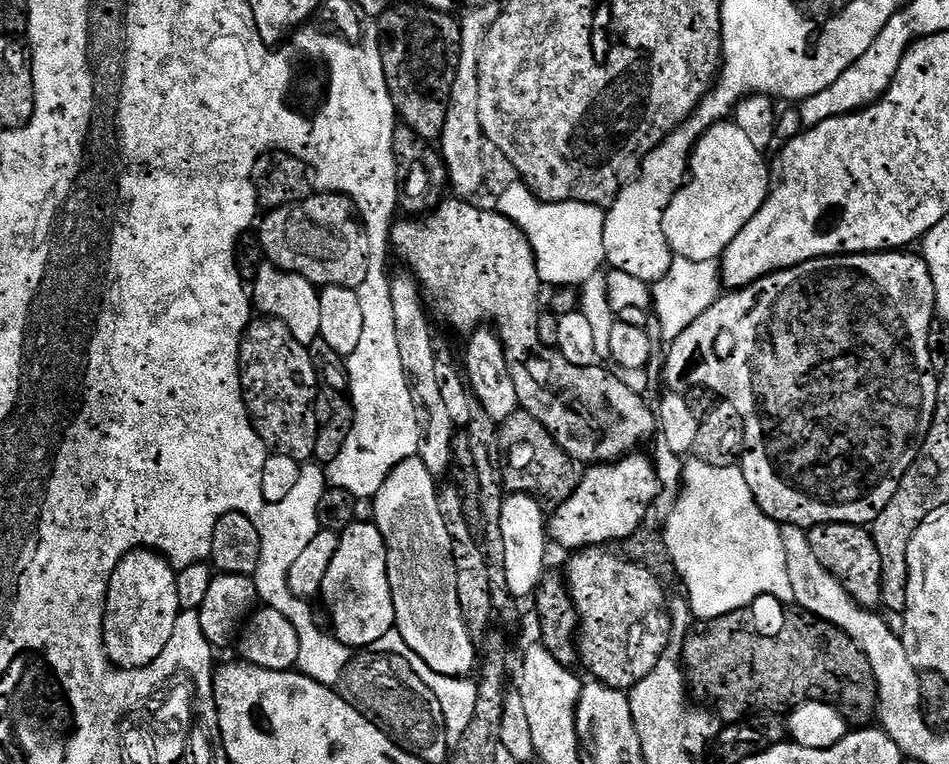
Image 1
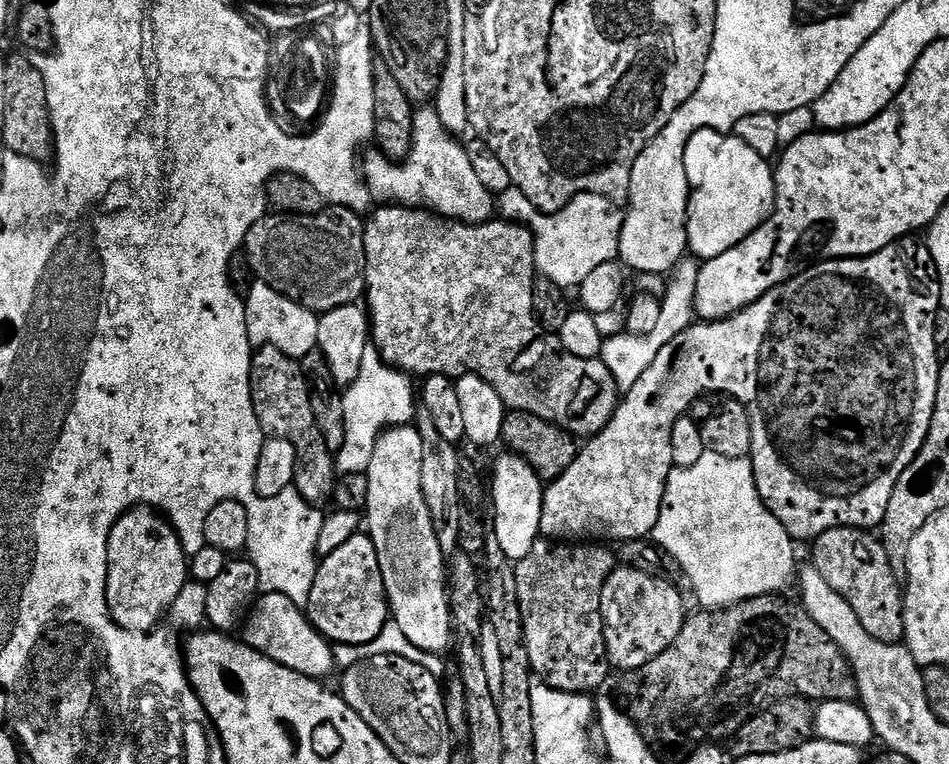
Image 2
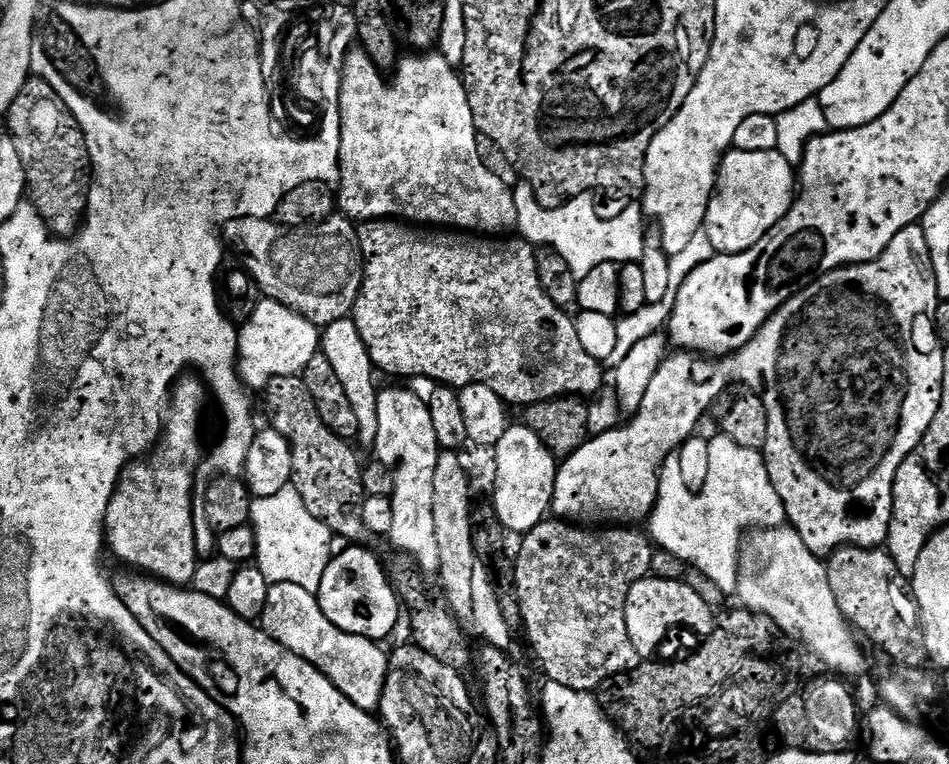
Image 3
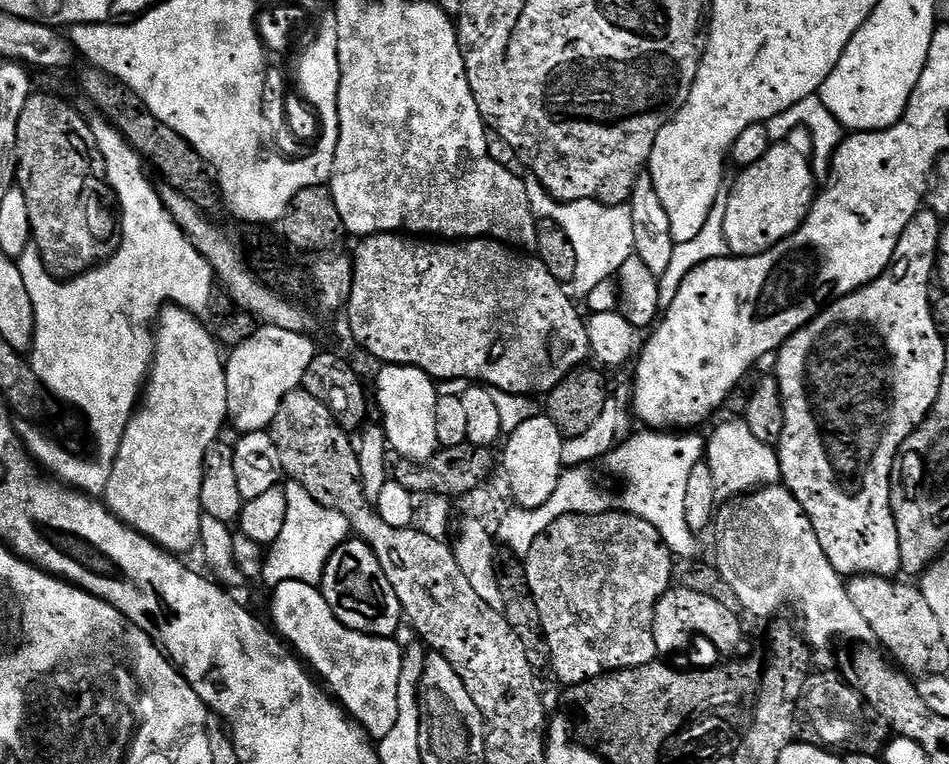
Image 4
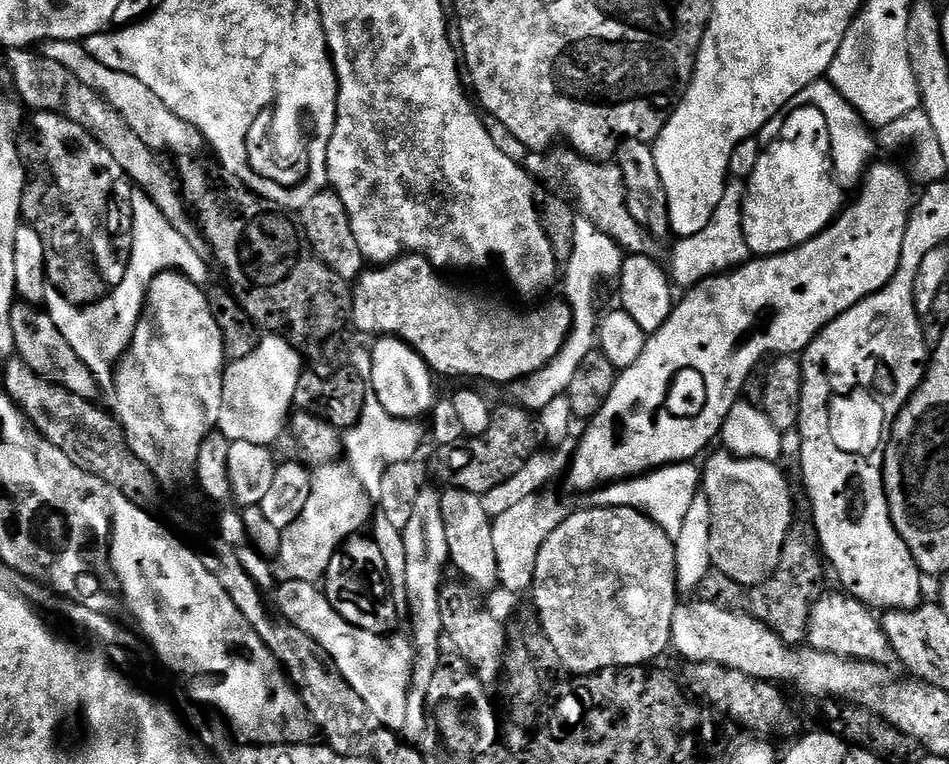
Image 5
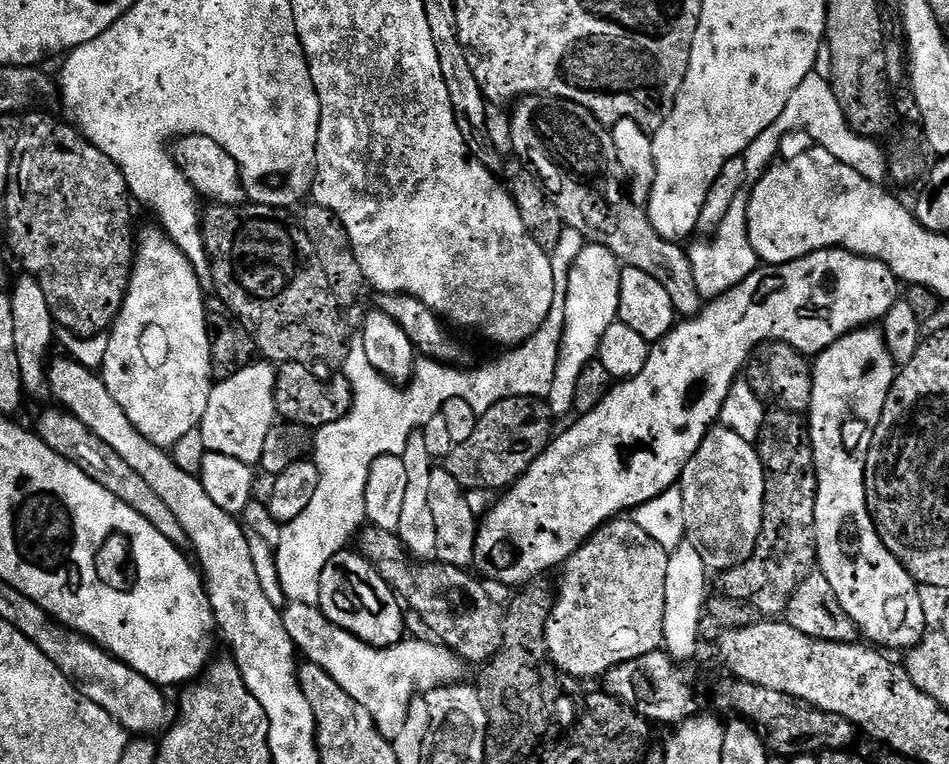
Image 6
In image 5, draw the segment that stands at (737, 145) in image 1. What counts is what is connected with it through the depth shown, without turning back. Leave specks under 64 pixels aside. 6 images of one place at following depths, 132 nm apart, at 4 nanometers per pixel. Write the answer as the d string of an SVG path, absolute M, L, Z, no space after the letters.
M809 106L806 108L798 108L787 113L788 121L780 128L781 140L776 140L772 145L765 147L758 158L758 166L754 166L754 174L750 174L746 178L748 189L745 190L744 196L742 192L742 203L738 210L742 214L742 230L744 237L748 243L748 251L753 257L763 258L766 256L781 256L784 252L789 252L791 248L797 248L799 244L805 244L815 238L819 232L825 232L829 224L840 215L845 207L846 199L844 200L845 189L842 187L839 180L834 175L832 167L832 143L830 142L830 126L826 126L826 118L822 118L820 113L815 108Z

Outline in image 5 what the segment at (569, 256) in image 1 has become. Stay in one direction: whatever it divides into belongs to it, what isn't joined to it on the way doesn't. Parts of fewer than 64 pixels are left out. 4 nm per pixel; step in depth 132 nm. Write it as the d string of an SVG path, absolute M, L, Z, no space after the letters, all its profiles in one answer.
M587 218L577 219L576 229L574 230L574 254L570 254L570 258L566 262L565 270L562 272L562 284L564 280L563 297L565 303L572 307L572 332L568 336L567 341L563 344L562 350L552 359L542 370L535 371L534 374L528 375L520 381L516 381L510 386L513 398L521 407L530 412L539 412L544 409L558 396L565 395L570 386L571 379L574 378L574 373L578 370L578 365L586 358L587 354L595 351L598 344L599 317L596 316L596 283L599 280L604 280L607 276L612 278L619 277L620 265L624 262L625 253L618 245L607 236L600 228L596 227L591 220Z

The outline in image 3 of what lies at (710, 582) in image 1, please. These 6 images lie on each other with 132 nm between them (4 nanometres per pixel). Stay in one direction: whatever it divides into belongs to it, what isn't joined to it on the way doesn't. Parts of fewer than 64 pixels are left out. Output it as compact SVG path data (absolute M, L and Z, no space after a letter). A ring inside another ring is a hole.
M717 434L708 440L708 453L710 470L706 482L697 492L681 483L668 492L668 476L660 476L656 503L648 519L648 532L663 551L682 558L689 568L697 568L706 574L710 582L722 582L723 591L732 594L738 582L740 545L746 533L762 528L779 528L786 517L782 498L778 498L774 482L770 482L763 451L738 446L738 442L730 437ZM736 480L740 480L740 496L735 492Z

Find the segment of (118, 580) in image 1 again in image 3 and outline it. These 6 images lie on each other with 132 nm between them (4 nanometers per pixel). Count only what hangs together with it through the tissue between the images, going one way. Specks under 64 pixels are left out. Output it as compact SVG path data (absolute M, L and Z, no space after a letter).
M188 374L176 381L172 389L170 403L166 409L166 415L162 421L162 435L154 451L147 458L137 459L125 468L123 474L120 475L119 482L116 483L116 489L110 498L110 506L106 510L104 531L106 533L106 544L110 552L112 548L113 554L116 555L122 563L129 564L129 566L132 567L129 569L135 570L140 574L147 574L157 580L163 580L166 584L174 584L177 586L191 585L194 574L196 573L198 557L196 554L196 527L194 526L194 518L192 517L192 510L194 507L194 501L192 501L192 487L196 484L196 467L198 467L199 464L201 467L202 464L202 452L200 456L200 419L204 416L204 403L206 403L207 400L210 400L210 392L203 379Z

